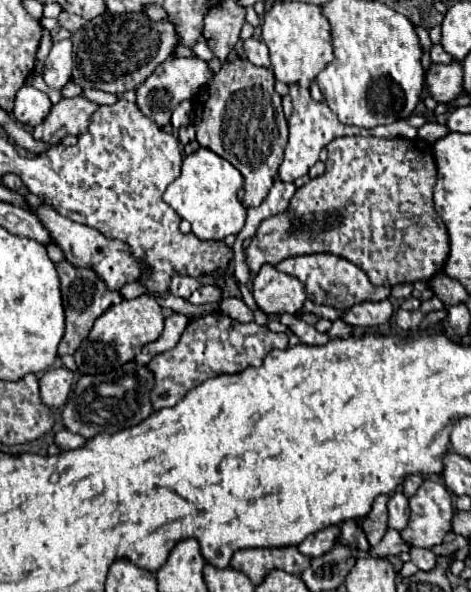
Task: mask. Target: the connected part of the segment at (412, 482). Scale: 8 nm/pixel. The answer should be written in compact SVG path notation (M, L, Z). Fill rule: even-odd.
M414 474L414 476L408 476L406 480L404 480L404 484L402 484L402 488L404 488L404 494L408 496L408 498L412 498L414 494L416 494L416 490L420 488L420 484L424 482L424 478L420 476L420 474Z

